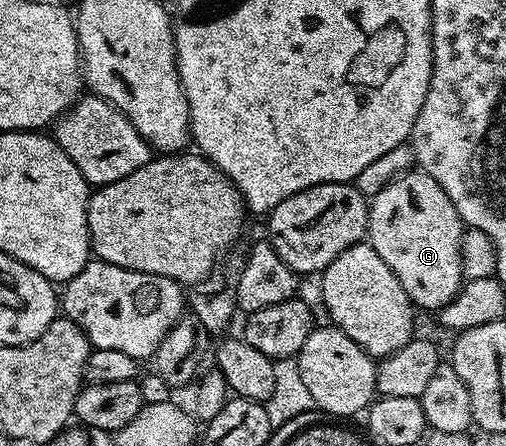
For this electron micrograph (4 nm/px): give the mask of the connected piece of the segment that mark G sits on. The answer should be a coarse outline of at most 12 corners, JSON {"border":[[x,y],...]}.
{"border":[[426,172],[369,200],[367,242],[418,309],[461,289],[463,225]]}

